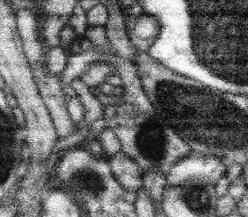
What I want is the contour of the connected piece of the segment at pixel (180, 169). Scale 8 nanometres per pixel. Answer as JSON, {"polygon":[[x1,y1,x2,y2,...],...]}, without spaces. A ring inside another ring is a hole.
{"polygon":[[189,151,185,158,179,158,164,175,165,188,183,186,189,180,201,180,205,184,215,185,225,172,226,168,219,158]]}

